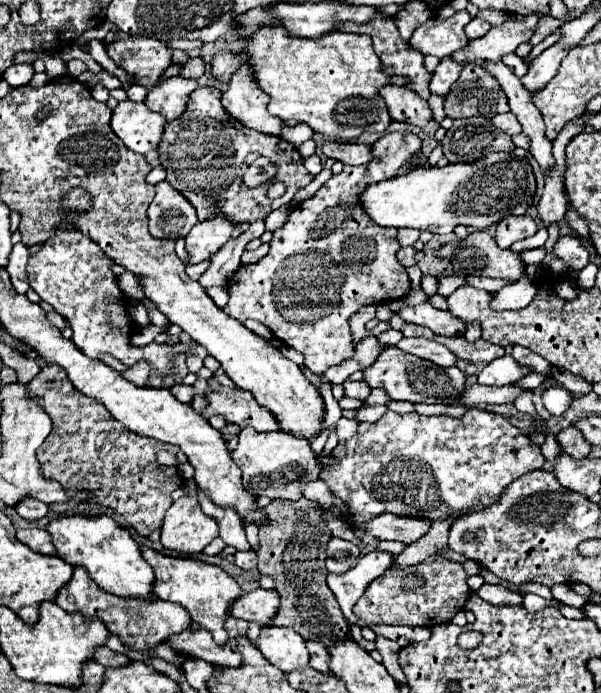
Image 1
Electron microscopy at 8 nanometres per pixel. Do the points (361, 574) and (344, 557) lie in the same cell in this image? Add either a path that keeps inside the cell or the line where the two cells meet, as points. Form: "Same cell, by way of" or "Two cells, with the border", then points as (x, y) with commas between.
Two cells, with the border (330, 573), (344, 574), (345, 572), (348, 572), (349, 570), (351, 570), (351, 568), (354, 568), (357, 565), (360, 556)

